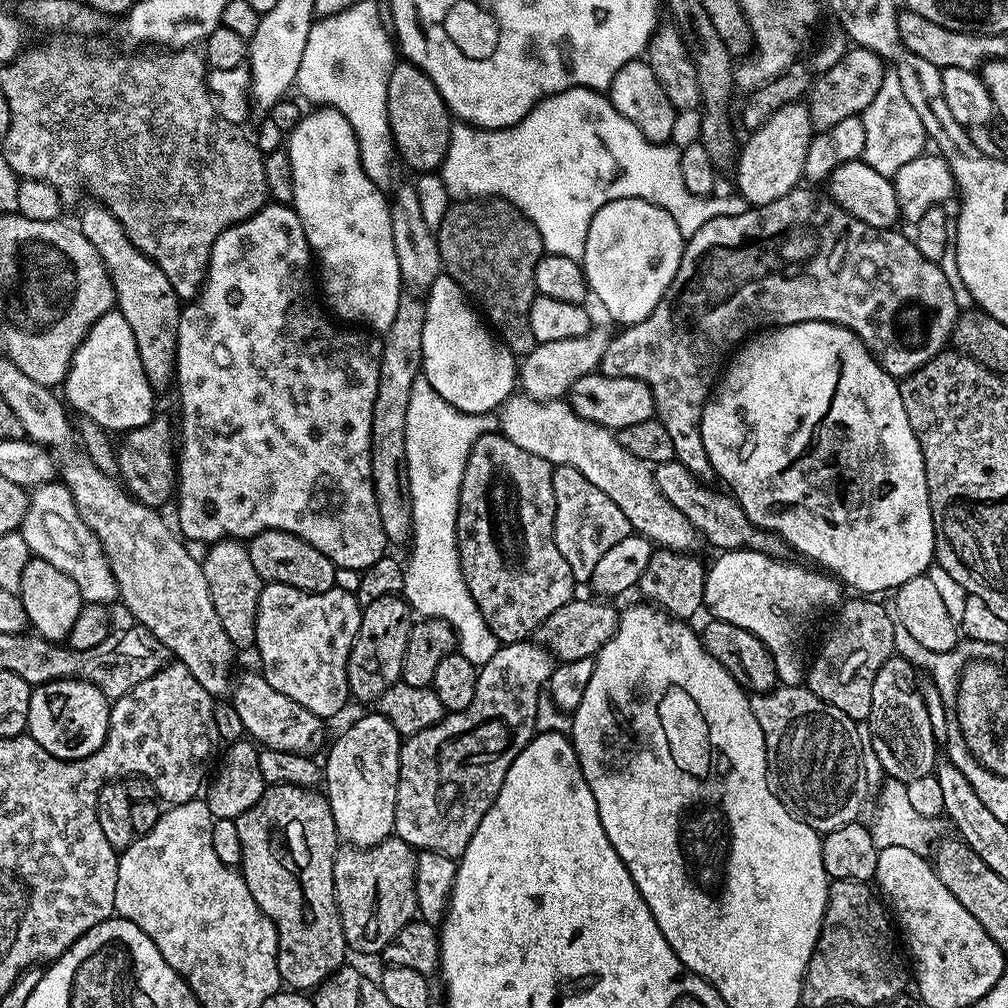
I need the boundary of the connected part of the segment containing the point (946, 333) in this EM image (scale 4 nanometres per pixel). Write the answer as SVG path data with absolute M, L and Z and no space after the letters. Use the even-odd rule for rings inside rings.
M798 186L794 190L790 190L790 194L782 194L782 198L769 204L749 206L742 214L714 218L710 222L706 222L706 226L702 226L702 230L698 230L698 234L687 237L682 262L678 266L678 274L674 274L674 282L670 282L670 286L664 297L658 302L658 306L654 306L652 313L642 322L627 325L623 330L620 330L617 336L615 333L609 339L606 350L602 354L602 362L598 369L601 376L638 378L650 386L656 403L655 419L659 420L660 424L666 428L666 434L670 434L670 442L674 442L675 460L686 470L690 470L690 474L694 474L701 482L711 481L708 479L713 479L714 476L712 463L706 454L706 446L702 442L702 434L700 433L700 419L704 413L702 406L708 402L708 397L717 383L718 373L721 371L726 357L741 341L751 337L757 330L767 330L773 326L810 322L811 320L837 324L850 329L867 346L869 352L876 357L876 361L891 376L897 378L903 378L910 375L911 372L917 372L926 362L930 362L930 358L945 351L946 345L951 341L952 328L958 319L958 309L954 290L950 290L950 282L946 282L946 274L941 270L939 263L930 258L922 258L922 254L918 254L918 246L914 246L905 233L903 236L902 233L896 232L897 230L866 226L866 222L843 212L833 200L828 199L827 195L820 193L819 196L818 193L811 192L810 189L804 187L808 186ZM696 340L708 344L708 357L705 358L704 364L700 365L696 365ZM680 419L688 420L688 424L679 424L676 420Z

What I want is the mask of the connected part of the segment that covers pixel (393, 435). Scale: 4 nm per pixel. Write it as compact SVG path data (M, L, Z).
M401 295L398 314L383 333L380 350L378 394L374 394L374 410L370 418L370 470L374 498L378 502L378 518L382 518L382 530L389 545L407 545L412 534L410 482L406 462L406 410L415 380L421 375L422 322L424 300L419 295Z

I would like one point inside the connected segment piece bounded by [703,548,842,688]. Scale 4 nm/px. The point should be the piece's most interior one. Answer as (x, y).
(776, 601)

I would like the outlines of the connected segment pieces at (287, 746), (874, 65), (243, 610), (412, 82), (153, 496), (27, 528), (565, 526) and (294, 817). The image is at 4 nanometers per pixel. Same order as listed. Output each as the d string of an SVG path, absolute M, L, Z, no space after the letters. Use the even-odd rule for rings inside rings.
M248 672L241 680L239 677L230 693L230 703L242 718L245 733L257 745L305 754L316 754L320 747L321 749L325 747L325 721L310 710L306 710L306 706L298 706L294 698L286 698L286 694L278 694L278 690L274 690L274 686L266 682L263 674L256 673L255 676L254 673Z
M849 47L841 60L811 81L806 103L813 129L816 132L825 132L830 130L830 126L842 122L842 118L864 113L866 106L870 106L870 102L874 100L874 94L878 94L878 86L882 86L885 71L886 64L881 56L866 48Z
M227 538L218 540L205 552L208 553L202 556L202 563L206 574L206 586L210 586L210 598L222 622L222 630L226 630L226 638L230 638L233 648L251 649L256 642L256 614L262 587L258 570L254 570L248 549L241 541Z
M400 62L395 65L388 84L388 116L392 143L399 159L401 156L416 172L432 172L435 168L437 171L443 165L444 152L448 148L450 113L448 107L444 104L442 94L438 94L434 82L430 82L428 75L418 66L407 62Z
M157 415L148 424L129 431L125 435L124 441L118 444L116 458L120 467L119 479L128 495L138 502L145 504L147 508L163 509L163 504L173 499L174 489L178 484L178 452L174 447L174 424L167 420L166 417Z
M62 482L41 484L39 488L31 489L28 509L18 531L35 559L50 562L50 566L58 566L62 574L74 578L85 602L111 605L117 599L116 579L102 546L90 526L82 522L78 506L74 506L70 490Z
M557 467L553 471L552 481L556 499L556 545L562 558L566 558L573 578L578 582L591 581L594 566L598 566L598 558L602 558L602 554L606 554L610 546L622 542L622 538L626 538L632 532L632 527L626 514L622 514L622 510L618 510L618 506L614 506L614 502L610 502L610 498L606 498L606 494L602 494L598 486L594 486L594 482L586 482L586 478L578 474L578 470Z
M274 784L268 786L258 802L255 802L254 806L251 806L234 821L234 827L236 827L236 840L240 843L240 860L244 863L242 875L246 886L250 886L250 894L254 894L254 902L258 902L260 909L274 922L276 933L280 939L280 953L276 957L278 958L278 970L280 971L281 981L292 990L308 990L304 988L315 990L319 988L329 976L332 976L342 967L345 963L344 952L346 953L340 911L336 905L336 895L334 894L334 858L336 857L338 847L338 837L336 835L336 827L334 826L334 814L330 814L327 795L311 788L303 788L293 784Z

